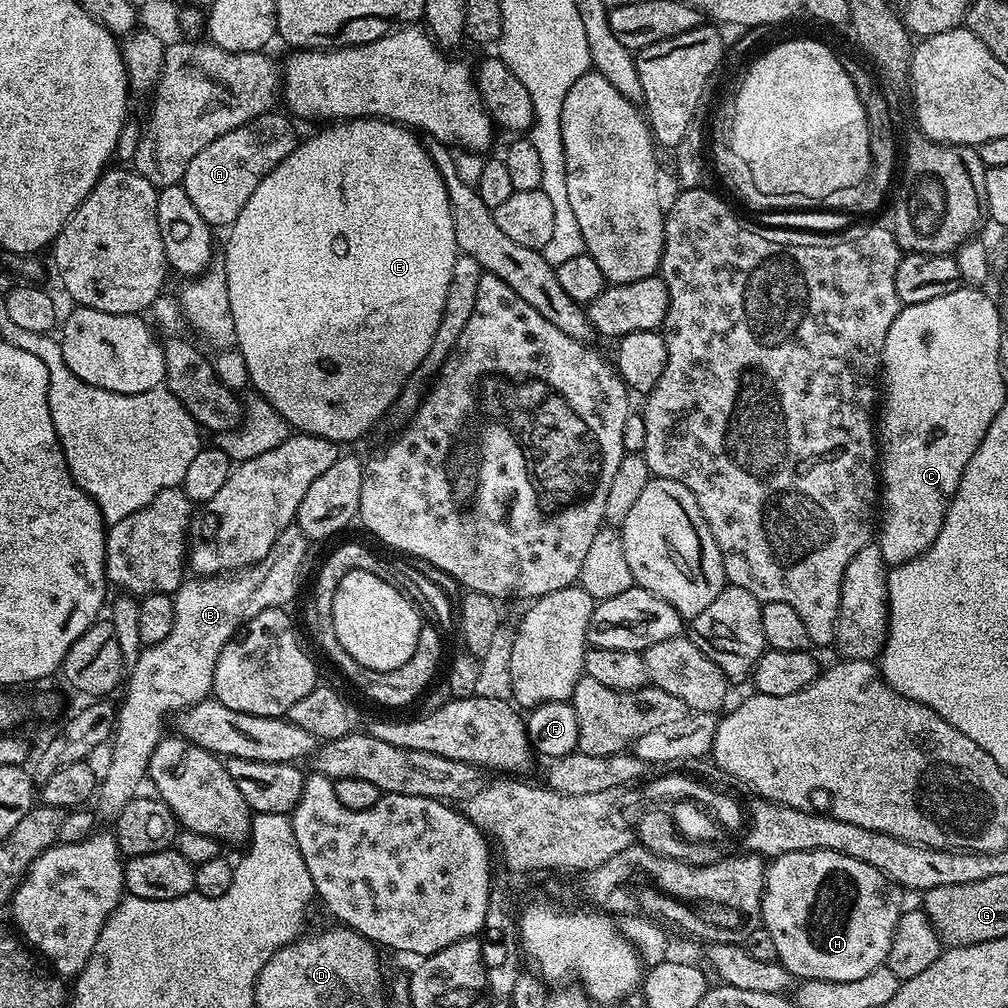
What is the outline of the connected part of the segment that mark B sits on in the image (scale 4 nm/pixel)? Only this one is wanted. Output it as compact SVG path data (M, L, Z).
M293 526L278 534L274 546L270 546L270 554L266 554L266 558L262 558L259 564L241 568L235 574L188 578L180 585L174 594L174 630L170 630L170 634L166 634L162 642L147 645L141 651L138 662L127 673L126 687L123 689L124 701L119 701L116 726L110 737L112 757L108 760L108 769L102 772L102 779L94 797L94 808L101 821L115 821L122 806L126 806L126 802L130 802L141 791L140 783L145 783L148 774L148 760L154 754L156 744L162 739L160 727L163 726L164 719L209 699L218 654L222 654L232 637L237 635L248 621L262 614L262 610L288 606L295 598L296 587L300 584L300 567L304 564L308 547L308 537L302 534L300 528Z

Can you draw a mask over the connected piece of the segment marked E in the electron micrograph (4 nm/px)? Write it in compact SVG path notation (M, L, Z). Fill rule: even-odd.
M365 116L358 120L341 120L331 126L321 128L324 129L321 132L314 133L309 140L301 139L297 143L296 149L286 158L282 158L282 162L278 162L278 166L274 166L274 170L265 174L262 182L258 182L258 190L254 190L254 194L250 194L246 206L242 206L238 218L227 229L228 241L224 244L222 267L226 274L228 293L230 294L230 314L234 314L234 334L236 335L234 344L246 362L251 387L256 387L257 390L255 391L267 400L273 410L277 411L297 433L326 438L334 441L338 446L345 446L344 444L350 443L351 440L362 439L387 412L393 411L396 399L400 397L400 391L415 377L416 368L422 362L422 358L426 358L426 354L430 350L430 342L434 342L434 334L438 334L438 322L442 322L442 306L446 306L446 290L450 287L450 273L454 270L458 249L454 238L452 207L450 206L450 198L446 194L444 179L438 170L438 166L434 166L421 137L415 131L405 128L402 124L393 124L391 120L378 120L374 116Z

